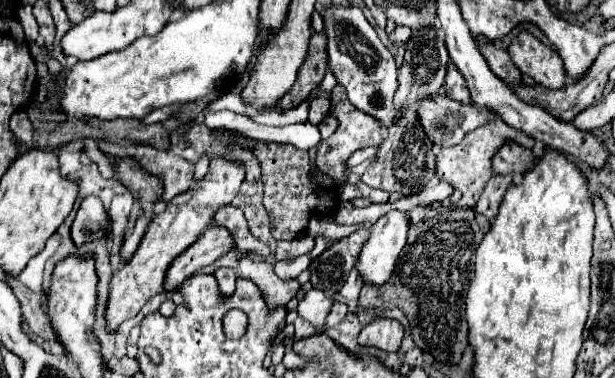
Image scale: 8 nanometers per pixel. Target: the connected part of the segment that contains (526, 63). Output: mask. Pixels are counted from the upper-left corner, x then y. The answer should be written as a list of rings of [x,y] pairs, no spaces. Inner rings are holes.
[[[521,32],[509,46],[509,56],[521,74],[533,78],[545,88],[563,88],[565,86],[565,68],[561,56],[539,42],[529,32]]]

